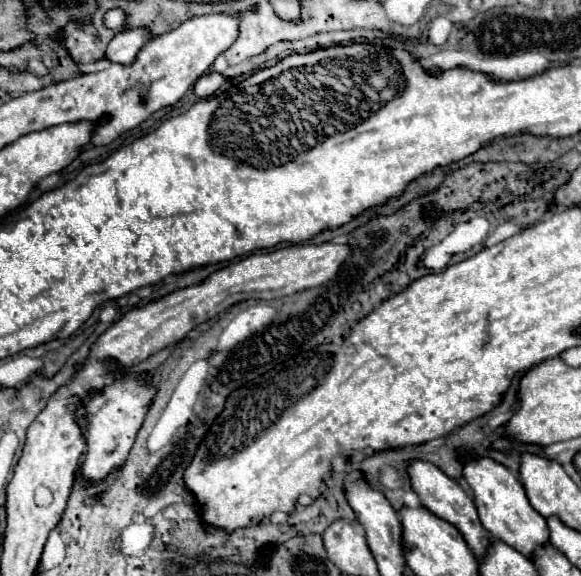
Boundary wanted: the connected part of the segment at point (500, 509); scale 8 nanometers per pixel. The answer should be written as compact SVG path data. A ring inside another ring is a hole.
M479 459L479 461L467 461L463 469L463 477L473 489L475 505L479 511L479 519L483 527L491 533L491 537L511 545L525 557L533 559L535 549L549 545L549 527L543 515L539 515L525 493L525 487L519 483L519 479L501 463L495 463L493 459Z

